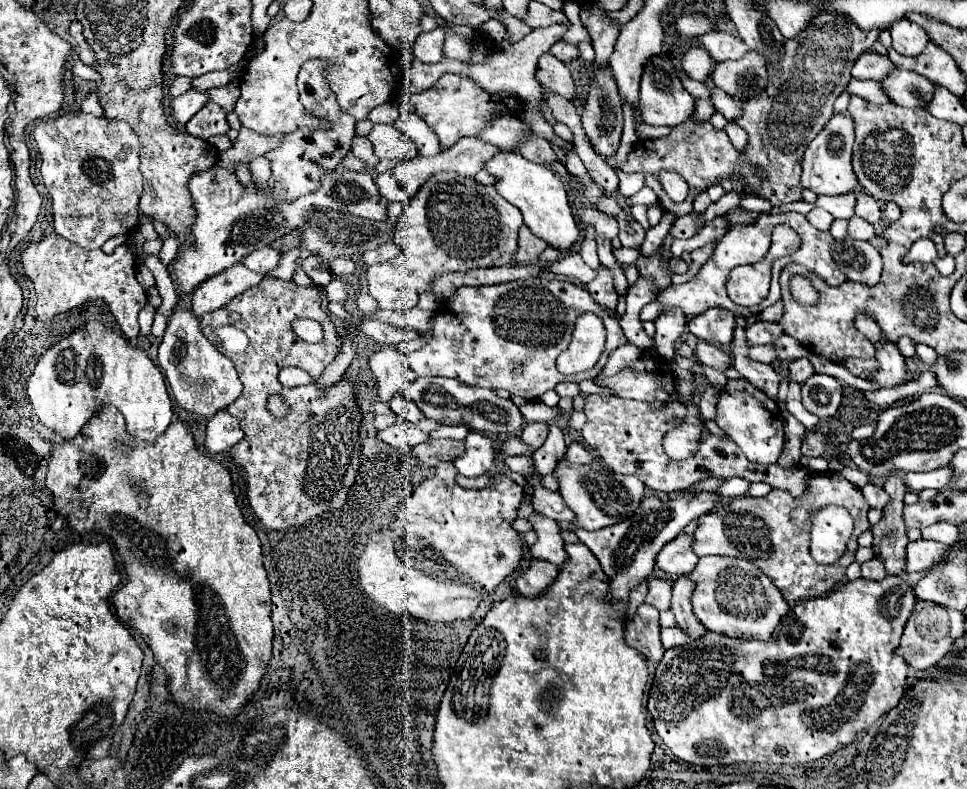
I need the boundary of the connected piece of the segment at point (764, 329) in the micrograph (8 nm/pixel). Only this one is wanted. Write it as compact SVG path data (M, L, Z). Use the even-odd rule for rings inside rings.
M756 322L754 326L746 328L748 344L772 344L782 334L784 330L778 326L778 322Z

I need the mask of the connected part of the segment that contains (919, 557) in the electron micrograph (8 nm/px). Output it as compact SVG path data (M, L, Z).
M916 540L908 544L908 574L930 568L938 558L944 556L946 546L934 540Z

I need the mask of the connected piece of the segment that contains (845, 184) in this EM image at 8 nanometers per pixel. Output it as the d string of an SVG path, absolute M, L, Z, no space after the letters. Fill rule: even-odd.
M834 114L826 128L808 144L802 160L802 186L816 194L848 194L854 192L858 180L852 170L854 124L846 114Z

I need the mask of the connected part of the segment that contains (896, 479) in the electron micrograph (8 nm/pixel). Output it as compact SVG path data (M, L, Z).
M894 472L894 476L886 478L884 490L890 494L890 502L884 508L884 514L880 522L876 522L870 530L874 534L872 552L878 560L884 562L886 574L902 576L906 574L906 524L904 524L904 494L906 494L906 482L904 476Z

